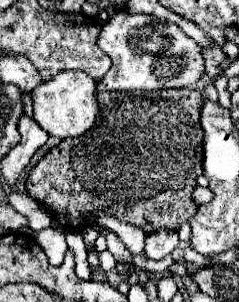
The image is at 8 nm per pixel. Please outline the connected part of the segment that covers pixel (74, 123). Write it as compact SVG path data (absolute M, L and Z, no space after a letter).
M61 71L51 79L39 83L31 97L33 97L33 119L49 133L59 139L79 137L89 127L93 127L99 105L95 99L95 81L89 79L83 71Z

